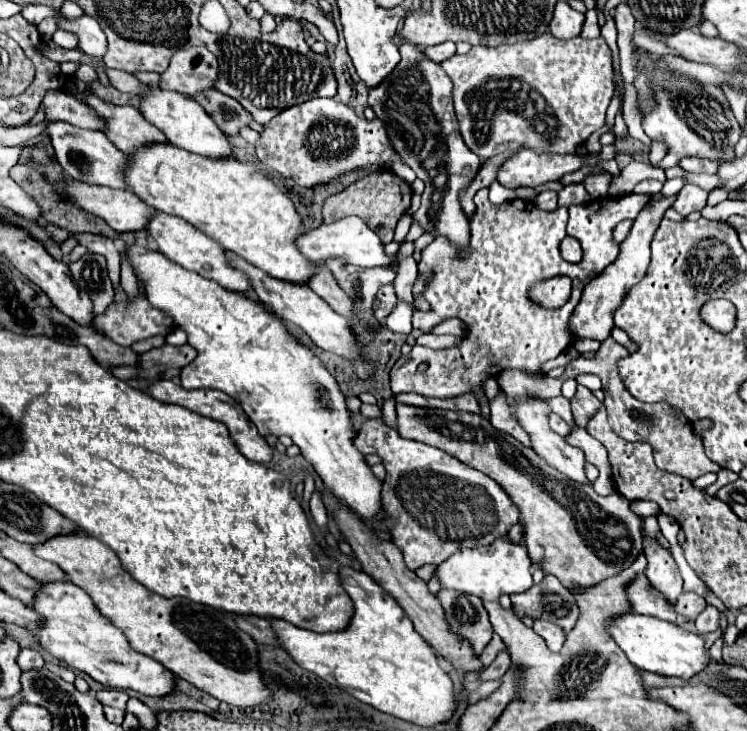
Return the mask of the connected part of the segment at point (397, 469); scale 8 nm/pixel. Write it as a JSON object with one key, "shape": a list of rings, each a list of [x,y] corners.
{"shape":[[[364,419],[358,433],[354,435],[354,447],[362,455],[378,455],[382,465],[386,467],[386,479],[382,485],[382,527],[388,527],[390,539],[402,551],[406,567],[412,571],[426,563],[442,563],[460,547],[482,547],[494,543],[508,533],[512,525],[518,523],[518,509],[506,497],[504,489],[490,479],[488,475],[464,465],[462,461],[454,459],[452,455],[444,453],[442,449],[430,447],[426,443],[402,439],[398,429],[392,429],[384,423]]]}

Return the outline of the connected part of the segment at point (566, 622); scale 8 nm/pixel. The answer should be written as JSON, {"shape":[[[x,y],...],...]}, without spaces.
{"shape":[[[546,575],[542,583],[530,587],[530,591],[512,595],[512,609],[518,617],[532,617],[532,619],[544,619],[558,627],[562,627],[566,633],[570,633],[576,625],[576,601],[566,587],[554,577]]]}

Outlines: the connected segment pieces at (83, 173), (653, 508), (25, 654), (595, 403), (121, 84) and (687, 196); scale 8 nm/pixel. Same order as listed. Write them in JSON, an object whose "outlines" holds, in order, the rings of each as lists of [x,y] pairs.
{"outlines":[[[[46,123],[46,133],[50,135],[50,143],[54,147],[56,161],[64,169],[64,173],[72,179],[90,183],[90,185],[106,185],[126,189],[122,179],[126,155],[118,151],[102,131],[86,131],[82,127],[74,127],[70,123]]],[[[630,501],[630,509],[640,515],[640,517],[648,517],[648,515],[658,515],[660,507],[652,501]]],[[[22,649],[20,657],[18,657],[18,665],[22,671],[30,671],[30,669],[42,669],[44,667],[44,659],[38,651],[34,649]]],[[[578,385],[576,389],[576,395],[570,399],[572,403],[572,415],[576,419],[576,423],[580,427],[586,427],[586,421],[598,411],[600,407],[600,401],[592,395],[590,389],[586,389],[584,385]]],[[[102,65],[102,69],[106,71],[112,87],[116,87],[118,91],[124,91],[124,93],[132,93],[132,95],[138,95],[142,91],[142,83],[132,75],[132,73],[126,73],[126,71],[118,71],[118,69],[106,69]]],[[[686,183],[680,193],[676,195],[676,201],[674,201],[674,209],[680,213],[680,215],[688,215],[692,211],[702,211],[702,207],[706,205],[706,199],[708,199],[708,191],[692,185],[692,183]]]]}

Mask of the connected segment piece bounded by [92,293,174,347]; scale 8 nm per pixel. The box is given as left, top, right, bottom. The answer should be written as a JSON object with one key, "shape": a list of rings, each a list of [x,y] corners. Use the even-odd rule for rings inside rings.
{"shape":[[[144,293],[142,299],[136,299],[134,303],[110,305],[106,313],[94,317],[92,325],[122,347],[130,347],[132,343],[152,335],[168,335],[174,329],[172,319],[152,307]]]}

